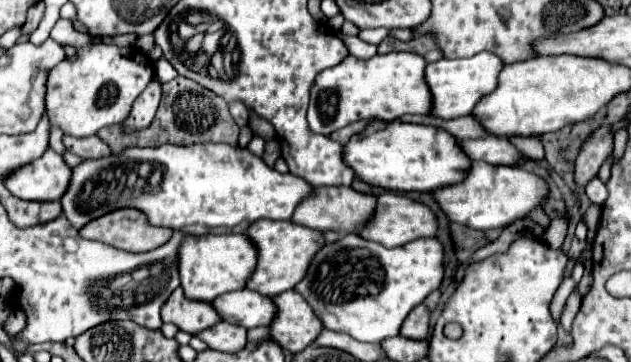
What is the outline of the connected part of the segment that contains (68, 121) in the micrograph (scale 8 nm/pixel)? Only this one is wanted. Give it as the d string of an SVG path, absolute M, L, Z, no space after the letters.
M58 20L50 38L76 48L76 60L58 64L48 76L46 112L50 126L60 128L66 136L96 136L104 126L120 124L128 116L132 102L154 80L154 66L138 48L118 48L104 42L96 44L92 36L78 32L70 20Z

